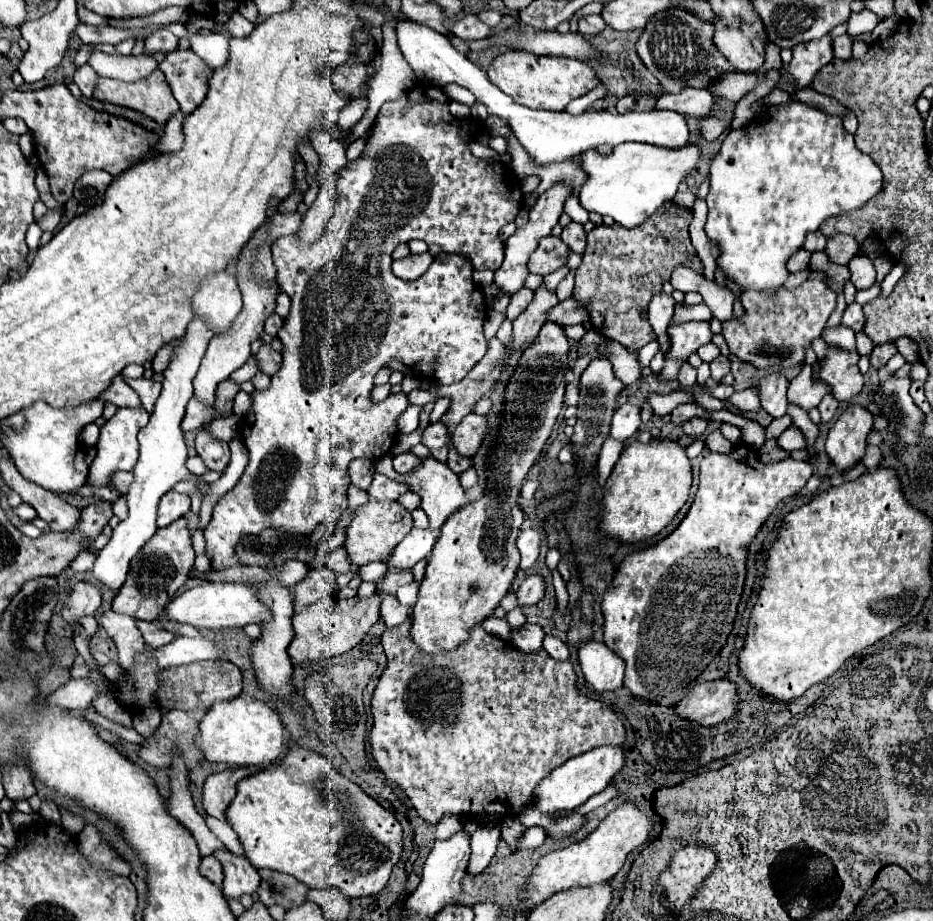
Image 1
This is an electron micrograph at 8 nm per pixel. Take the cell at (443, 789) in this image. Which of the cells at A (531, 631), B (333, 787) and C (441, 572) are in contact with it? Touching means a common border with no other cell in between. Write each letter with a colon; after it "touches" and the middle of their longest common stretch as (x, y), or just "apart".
A: touches (523, 651)
B: apart
C: touches (438, 651)

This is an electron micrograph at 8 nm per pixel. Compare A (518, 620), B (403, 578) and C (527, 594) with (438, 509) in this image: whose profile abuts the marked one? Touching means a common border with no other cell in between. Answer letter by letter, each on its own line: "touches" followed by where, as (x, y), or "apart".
A: apart
B: apart
C: apart

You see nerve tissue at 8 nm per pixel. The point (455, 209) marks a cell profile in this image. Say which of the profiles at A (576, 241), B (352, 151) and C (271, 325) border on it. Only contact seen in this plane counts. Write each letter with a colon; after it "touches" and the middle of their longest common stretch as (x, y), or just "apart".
A: apart
B: touches (363, 149)
C: touches (280, 327)

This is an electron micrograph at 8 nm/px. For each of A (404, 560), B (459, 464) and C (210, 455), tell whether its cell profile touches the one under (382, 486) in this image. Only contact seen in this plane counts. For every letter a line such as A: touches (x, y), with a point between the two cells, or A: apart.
A: apart
B: apart
C: apart

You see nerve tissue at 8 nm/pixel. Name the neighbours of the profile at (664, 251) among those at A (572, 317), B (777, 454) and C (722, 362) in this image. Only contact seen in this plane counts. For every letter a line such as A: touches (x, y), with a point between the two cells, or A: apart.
A: touches (582, 304)
B: apart
C: apart

